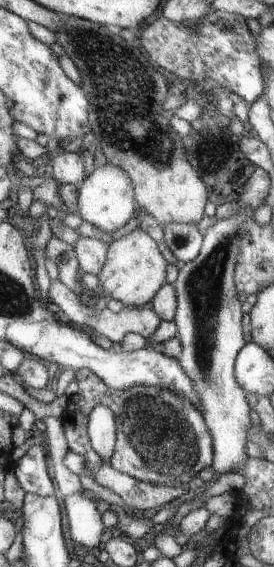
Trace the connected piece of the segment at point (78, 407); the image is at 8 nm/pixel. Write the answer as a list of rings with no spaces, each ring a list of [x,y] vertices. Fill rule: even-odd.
[[[90,369],[77,370],[75,378],[78,379],[79,390],[68,398],[61,420],[69,451],[83,455],[89,461],[91,472],[96,472],[104,463],[93,450],[87,434],[90,414],[99,405],[110,408],[116,418],[117,440],[114,453],[108,460],[115,470],[153,486],[178,486],[192,484],[202,468],[212,466],[214,437],[203,413],[186,396],[180,396],[180,392],[141,385],[118,391],[108,386]]]

